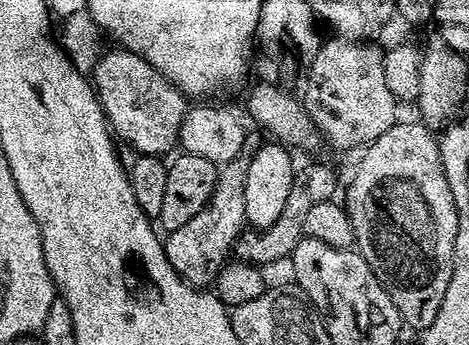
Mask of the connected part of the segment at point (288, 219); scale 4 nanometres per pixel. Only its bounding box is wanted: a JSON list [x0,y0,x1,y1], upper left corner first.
[234,164,335,266]

